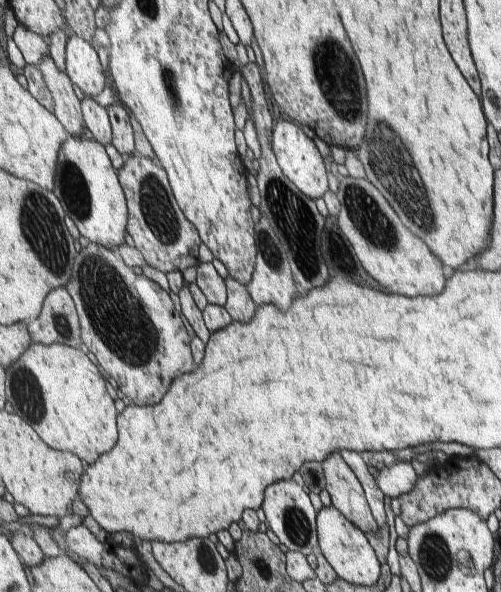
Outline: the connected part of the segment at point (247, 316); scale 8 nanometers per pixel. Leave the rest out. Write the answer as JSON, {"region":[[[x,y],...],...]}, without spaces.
{"region":[[[228,276],[226,283],[228,286],[227,310],[235,321],[250,323],[255,318],[258,309],[250,290],[231,276]]]}

